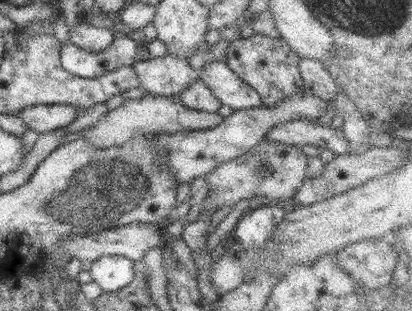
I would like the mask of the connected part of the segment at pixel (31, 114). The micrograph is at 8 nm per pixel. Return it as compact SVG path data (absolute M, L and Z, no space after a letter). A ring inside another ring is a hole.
M37 105L25 107L17 115L27 129L36 133L48 133L65 128L78 115L78 108L69 105Z

